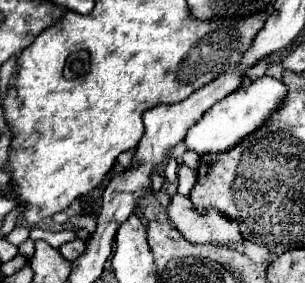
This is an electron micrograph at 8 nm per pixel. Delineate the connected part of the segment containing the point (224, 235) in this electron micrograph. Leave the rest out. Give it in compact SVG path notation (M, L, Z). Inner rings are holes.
M174 194L168 206L168 214L176 228L184 234L184 238L192 244L212 244L212 246L228 246L228 248L242 248L244 236L236 220L208 210L206 216L200 216L188 196Z

